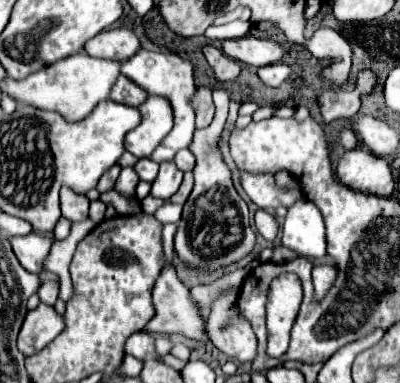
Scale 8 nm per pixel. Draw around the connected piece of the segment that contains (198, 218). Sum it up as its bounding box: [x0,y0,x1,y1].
[174,86,256,274]

